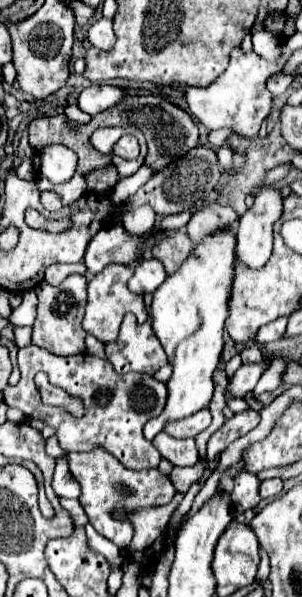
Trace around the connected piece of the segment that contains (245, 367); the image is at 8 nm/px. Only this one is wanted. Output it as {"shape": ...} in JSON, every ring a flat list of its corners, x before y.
{"shape":[[242,364,228,382,230,396,244,398,250,390,254,390,254,386,264,370,266,370,266,366,260,366,260,364]]}

